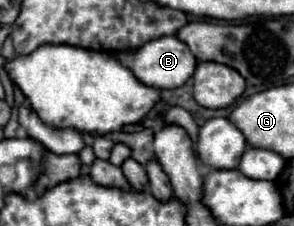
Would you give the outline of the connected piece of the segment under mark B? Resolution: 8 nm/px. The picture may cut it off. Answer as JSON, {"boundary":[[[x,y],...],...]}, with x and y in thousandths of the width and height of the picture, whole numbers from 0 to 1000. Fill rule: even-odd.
{"boundary":[[[537,164],[490,190],[463,226],[395,226],[381,235],[381,252],[395,252],[415,288],[429,288],[463,332],[469,358],[531,394],[619,385],[667,305],[667,261],[653,252],[639,199],[626,199],[605,164]]]}

